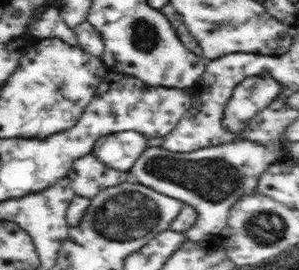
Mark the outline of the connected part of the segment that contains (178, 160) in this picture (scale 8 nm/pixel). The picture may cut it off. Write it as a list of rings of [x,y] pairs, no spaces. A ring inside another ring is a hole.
[[[236,140],[222,146],[201,148],[186,154],[168,152],[162,148],[148,148],[132,167],[131,181],[166,194],[197,210],[196,226],[185,231],[194,242],[206,241],[227,227],[227,218],[232,205],[241,196],[256,192],[262,173],[282,160],[281,142],[258,144],[249,140]]]

